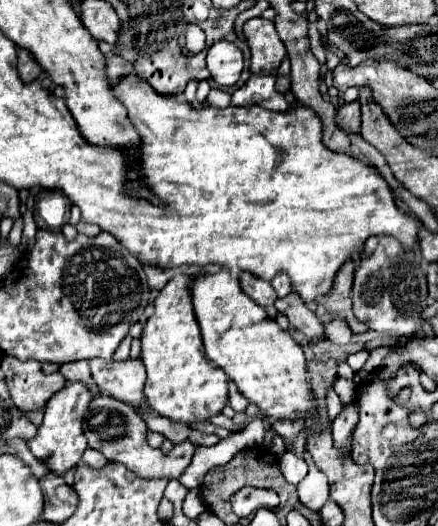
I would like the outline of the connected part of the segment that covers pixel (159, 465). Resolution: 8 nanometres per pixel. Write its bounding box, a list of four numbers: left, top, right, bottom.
[89,401,197,479]

